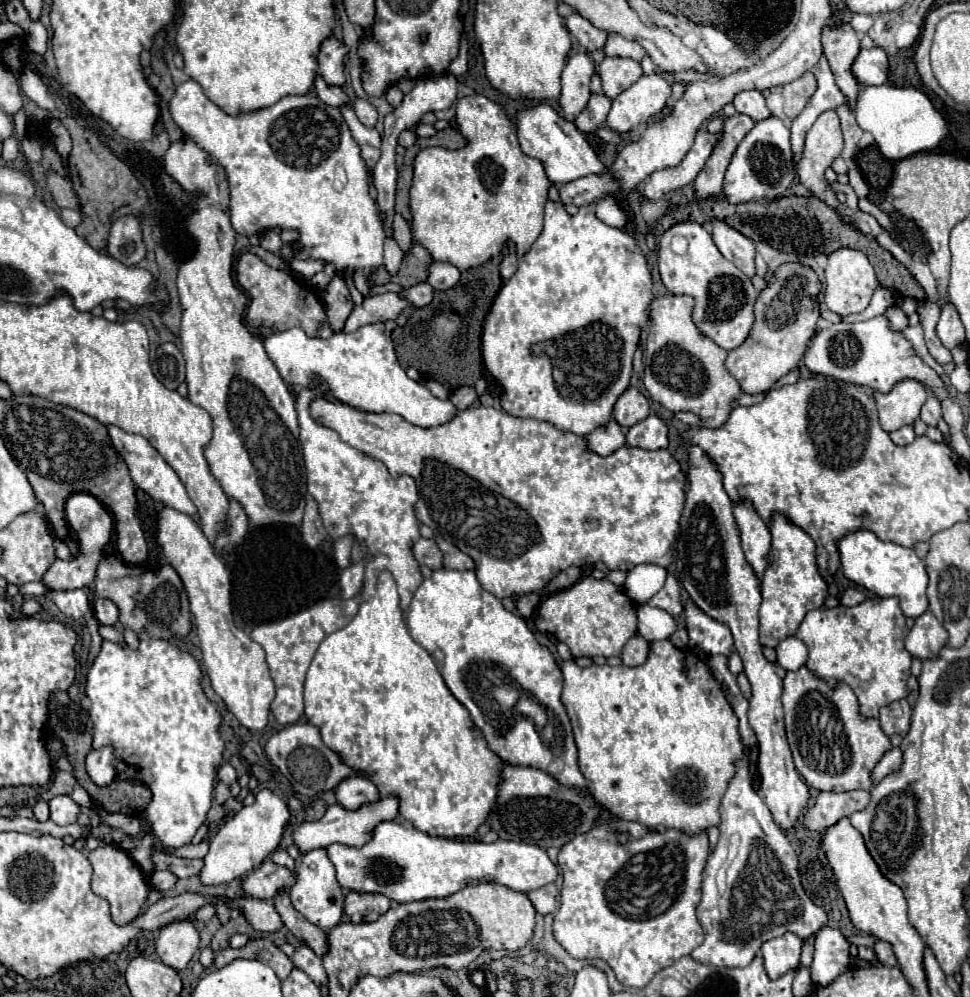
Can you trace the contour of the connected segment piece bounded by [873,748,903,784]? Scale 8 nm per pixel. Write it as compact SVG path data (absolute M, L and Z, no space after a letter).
M901 748L889 750L889 752L881 758L881 762L873 768L873 782L875 782L875 784L881 782L885 776L889 776L893 770L897 770L897 766L901 766L901 762L903 762L903 752L901 752Z

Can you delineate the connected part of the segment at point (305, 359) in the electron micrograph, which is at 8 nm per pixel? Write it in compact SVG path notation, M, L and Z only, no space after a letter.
M383 324L363 326L361 330L357 330L353 334L339 332L339 334L333 334L329 340L323 340L319 336L309 338L301 328L291 328L285 332L273 332L263 342L265 342L265 350L267 350L269 358L273 360L281 378L287 384L311 386L311 374L317 374L321 380L325 380L329 384L329 390L337 400L347 402L347 404L361 408L361 410L369 410L369 412L395 412L395 414L403 416L407 422L411 422L415 426L423 426L423 428L445 424L457 412L457 408L449 400L437 400L425 386L421 386L419 382L411 380L405 374L405 370L397 362L391 338L383 334Z

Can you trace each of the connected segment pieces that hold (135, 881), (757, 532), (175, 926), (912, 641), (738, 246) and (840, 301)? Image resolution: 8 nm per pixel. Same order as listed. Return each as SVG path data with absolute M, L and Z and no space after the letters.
M105 846L105 848L97 848L93 852L87 854L89 862L93 864L93 882L91 888L97 896L107 898L107 902L111 904L111 916L113 922L123 926L131 920L137 918L139 910L143 908L147 894L149 894L149 884L143 878L143 870L139 868L139 864L119 846Z
M749 500L735 502L733 516L735 516L737 528L739 528L745 558L753 566L755 574L761 578L767 568L767 552L771 546L769 528L761 520L761 516L755 512L755 508Z
M189 918L163 926L155 940L155 952L163 964L183 970L199 948L199 932Z
M925 612L915 620L915 626L911 628L905 640L905 648L913 658L919 660L935 658L941 652L941 648L945 648L947 638L949 634L941 626L941 622L937 622L937 618L933 618L931 612Z
M717 218L711 222L711 226L713 226L711 236L713 236L713 242L719 248L719 252L751 278L755 274L753 240L745 238L741 232L733 230L731 226L725 226L725 222L717 222Z
M841 248L841 250L835 250L833 254L829 254L825 278L827 280L825 280L823 292L825 292L827 308L841 314L841 316L863 312L869 306L875 288L879 286L875 270L873 270L871 262L867 260L867 256L859 250L853 250L853 248Z

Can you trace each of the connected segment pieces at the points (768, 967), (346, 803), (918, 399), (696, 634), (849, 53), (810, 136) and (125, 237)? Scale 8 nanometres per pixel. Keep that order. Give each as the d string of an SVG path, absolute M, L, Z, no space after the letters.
M785 932L779 938L771 938L761 946L761 954L763 954L763 966L765 972L771 980L781 978L785 972L789 970L797 970L799 968L799 956L801 956L801 946L803 942L791 934Z
M345 778L345 780L341 780L335 788L335 796L337 796L337 802L349 810L357 810L363 802L379 800L377 786L373 786L373 782L369 778Z
M905 378L897 382L893 390L887 394L881 394L875 390L873 398L877 402L879 420L881 420L883 430L893 432L905 424L915 422L921 406L927 400L927 388L913 378Z
M685 602L685 614L687 614L691 650L705 656L715 656L715 654L729 656L733 652L733 638L725 624L703 614L693 602Z
M841 26L841 28L825 28L823 30L823 52L825 58L833 70L833 76L837 78L837 86L841 86L841 92L845 98L849 98L849 108L857 104L857 94L865 90L857 78L853 78L853 58L859 54L859 36L851 26Z
M827 110L827 112L823 112L823 114L815 120L813 128L811 128L811 130L807 132L807 136L805 136L805 152L803 152L801 162L797 164L797 176L799 176L799 182L801 182L809 192L813 192L817 198L825 200L827 206L831 206L831 208L841 216L843 222L849 222L849 226L853 226L855 230L859 230L859 228L857 228L857 220L855 220L853 216L849 216L849 214L843 214L843 210L839 208L837 192L835 192L835 190L831 188L831 184L825 180L825 170L833 164L833 160L841 154L841 150L843 150L843 136L841 136L841 128L839 128L839 118L837 118L837 114L835 114L833 110Z
M135 216L117 218L109 232L107 252L125 266L137 264L145 256L139 220Z

